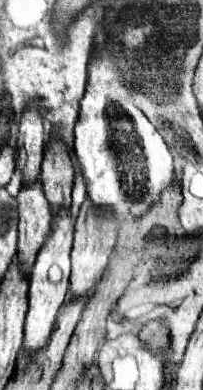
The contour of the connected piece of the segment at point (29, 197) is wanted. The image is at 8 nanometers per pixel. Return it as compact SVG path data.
M41 181L23 185L19 195L19 261L21 269L29 275L37 249L45 243L51 225L51 207L43 195Z

